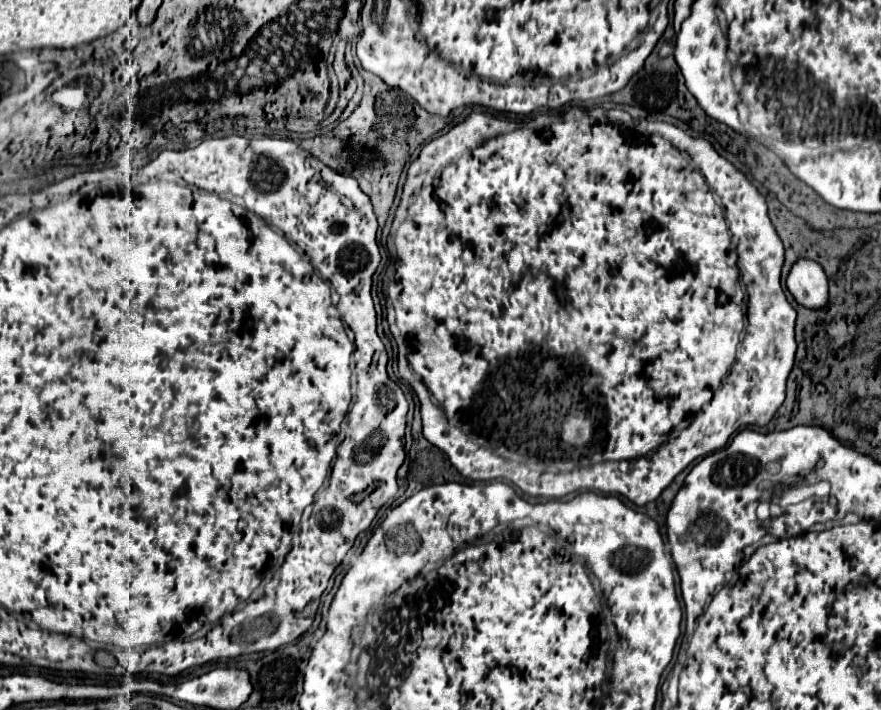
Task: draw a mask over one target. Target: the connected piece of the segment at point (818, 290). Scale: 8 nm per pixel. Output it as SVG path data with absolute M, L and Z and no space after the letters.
M799 259L787 277L787 289L807 309L821 309L829 303L827 275L815 261Z

